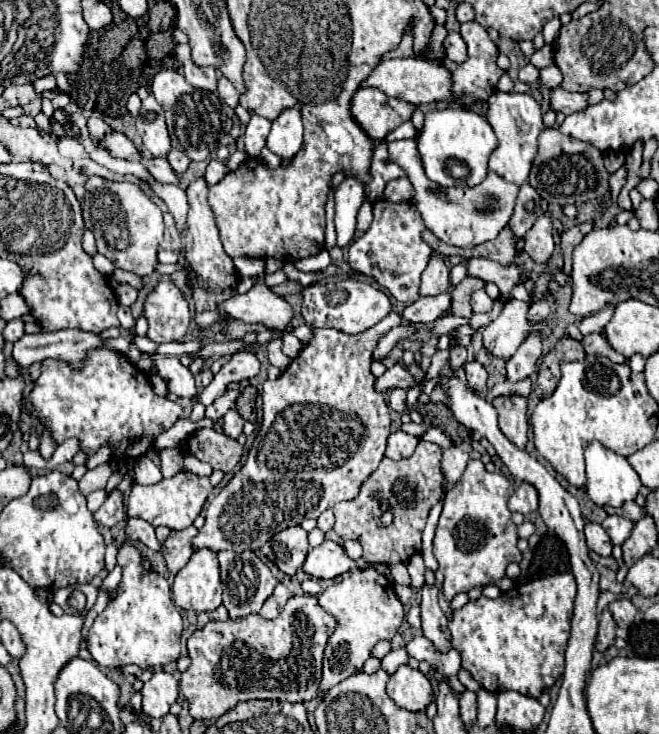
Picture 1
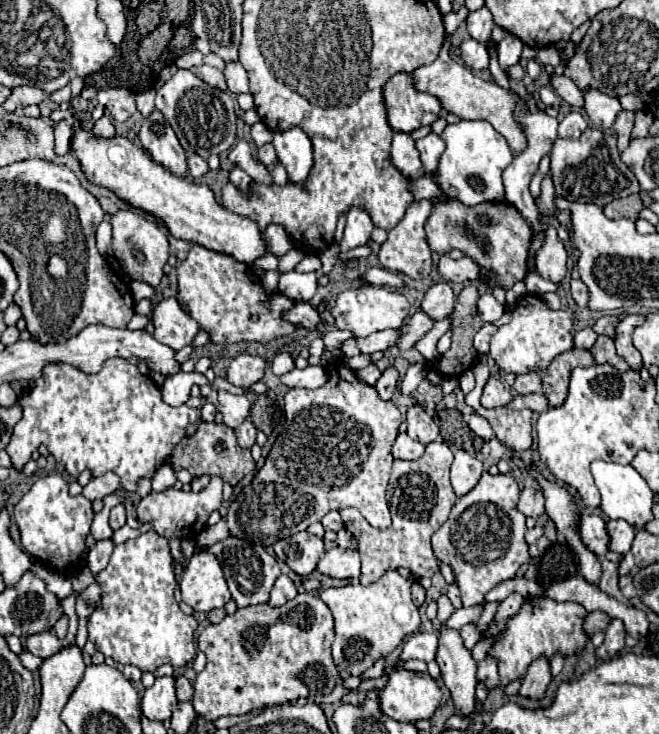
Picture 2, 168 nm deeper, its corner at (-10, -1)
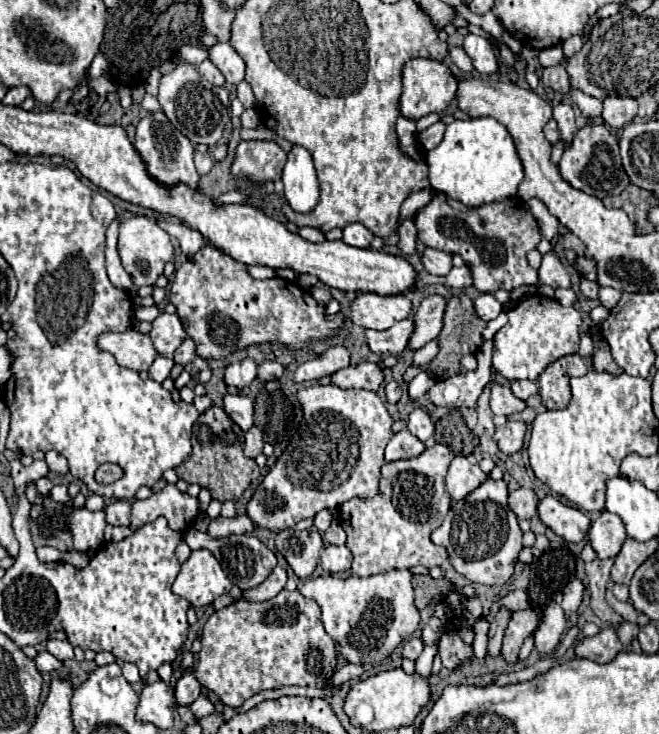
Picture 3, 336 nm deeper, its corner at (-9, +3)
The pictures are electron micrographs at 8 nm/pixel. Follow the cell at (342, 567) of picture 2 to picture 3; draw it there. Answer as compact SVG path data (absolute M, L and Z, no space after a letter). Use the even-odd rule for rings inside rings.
M326 546L320 558L320 566L326 572L346 572L352 566L352 552L348 550L348 546Z

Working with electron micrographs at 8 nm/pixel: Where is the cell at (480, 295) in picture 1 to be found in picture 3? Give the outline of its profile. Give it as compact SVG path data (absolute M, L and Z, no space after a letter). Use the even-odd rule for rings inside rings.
M482 294L474 300L474 306L476 306L476 314L482 318L482 320L494 320L500 312L502 312L502 304L492 296L492 294Z

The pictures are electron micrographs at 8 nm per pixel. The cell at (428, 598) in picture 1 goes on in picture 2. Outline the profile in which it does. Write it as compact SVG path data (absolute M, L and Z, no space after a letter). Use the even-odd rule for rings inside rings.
M439 628L439 648L437 664L441 666L441 676L449 688L457 714L467 716L475 710L475 684L477 684L477 662L471 650L465 648L457 630Z

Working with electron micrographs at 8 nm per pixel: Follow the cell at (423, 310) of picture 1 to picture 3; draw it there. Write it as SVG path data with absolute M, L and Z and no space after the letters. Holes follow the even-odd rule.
M412 318L396 322L388 330L364 330L366 342L374 354L402 354L408 348L410 334L414 334Z

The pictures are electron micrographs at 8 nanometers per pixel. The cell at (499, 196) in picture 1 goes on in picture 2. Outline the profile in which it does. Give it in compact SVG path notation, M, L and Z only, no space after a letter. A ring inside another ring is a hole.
M431 132L425 138L417 140L417 150L421 152L421 162L423 162L425 174L433 176L433 172L437 168L437 162L441 158L443 150L445 150L445 142L439 138L439 134Z

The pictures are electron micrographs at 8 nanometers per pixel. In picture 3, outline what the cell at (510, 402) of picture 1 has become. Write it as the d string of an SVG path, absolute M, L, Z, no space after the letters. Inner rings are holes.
M508 420L504 426L496 426L494 438L496 438L498 448L508 456L518 452L522 448L522 444L524 444L526 430L528 430L526 424L520 422L520 420Z

